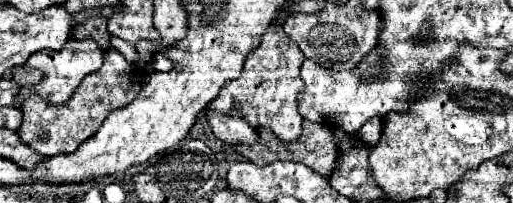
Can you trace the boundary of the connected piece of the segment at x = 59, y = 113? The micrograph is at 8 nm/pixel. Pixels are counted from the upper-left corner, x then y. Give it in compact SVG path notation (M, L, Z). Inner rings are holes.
M111 47L111 51L107 51L103 57L101 69L87 75L67 103L51 105L39 97L31 97L21 107L23 123L17 133L21 141L37 153L73 153L79 143L87 141L91 135L97 133L105 115L111 109L119 109L131 103L137 97L139 89L141 83L133 65L117 49Z

